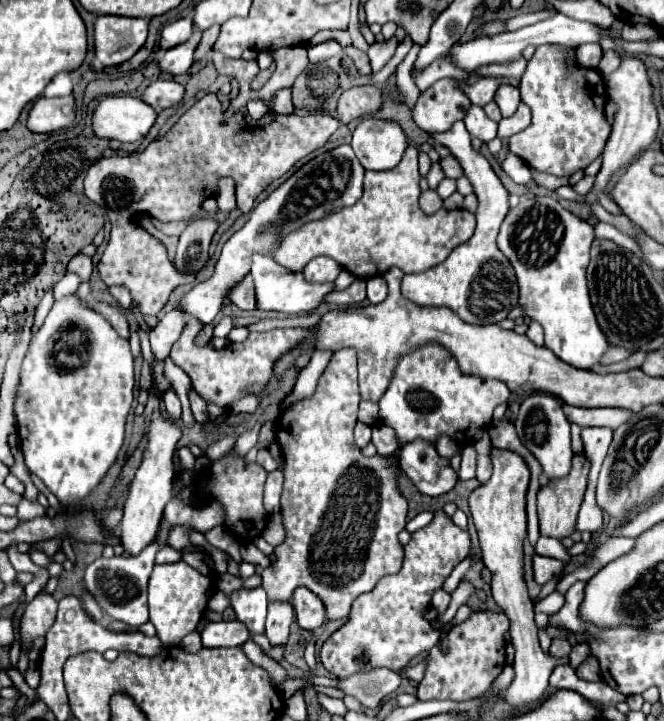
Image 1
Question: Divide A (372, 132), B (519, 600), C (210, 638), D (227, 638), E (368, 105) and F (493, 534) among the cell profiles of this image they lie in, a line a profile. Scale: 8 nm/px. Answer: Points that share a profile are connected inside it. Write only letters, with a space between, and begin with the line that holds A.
A
B F
C D
E

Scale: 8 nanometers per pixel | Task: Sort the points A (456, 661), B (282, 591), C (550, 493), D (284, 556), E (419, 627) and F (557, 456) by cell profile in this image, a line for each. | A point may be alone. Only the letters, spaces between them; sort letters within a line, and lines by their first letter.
A
B D
C
E
F

